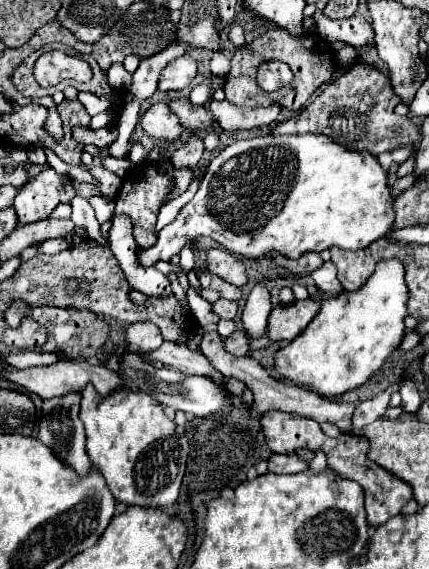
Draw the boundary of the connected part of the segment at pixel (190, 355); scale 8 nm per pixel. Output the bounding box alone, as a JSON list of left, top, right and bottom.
[147,341,225,385]

